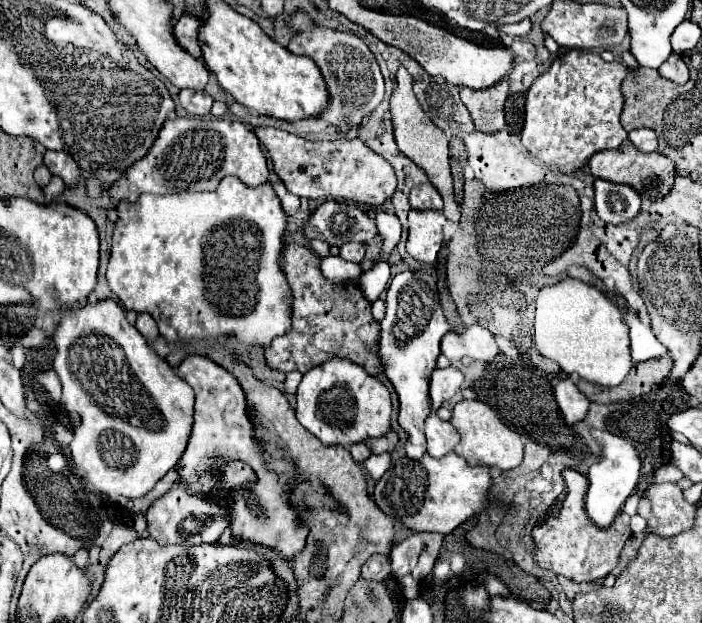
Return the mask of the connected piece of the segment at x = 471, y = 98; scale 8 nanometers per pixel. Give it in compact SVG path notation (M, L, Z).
M508 79L494 83L494 87L482 91L470 91L468 87L460 87L460 99L468 107L474 125L478 131L494 133L506 125L504 105L510 95Z

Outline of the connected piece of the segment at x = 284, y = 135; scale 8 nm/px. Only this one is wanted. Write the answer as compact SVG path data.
M258 127L256 137L268 149L274 173L296 197L316 201L352 201L380 207L394 193L394 169L386 159L378 157L378 153L366 147L360 139L306 141L276 127Z

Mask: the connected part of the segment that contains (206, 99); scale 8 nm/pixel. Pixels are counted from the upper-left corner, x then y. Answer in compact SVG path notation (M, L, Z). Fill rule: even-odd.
M190 89L180 91L180 105L190 115L208 115L212 103L214 99L206 91L190 91Z

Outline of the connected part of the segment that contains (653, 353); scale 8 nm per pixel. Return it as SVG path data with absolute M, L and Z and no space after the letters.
M606 295L614 305L618 305L618 309L622 311L628 327L630 327L630 349L632 349L632 359L634 361L646 361L646 359L654 359L654 357L662 357L666 355L666 347L654 337L650 325L646 325L638 315L630 315L626 313L618 299L612 295Z

